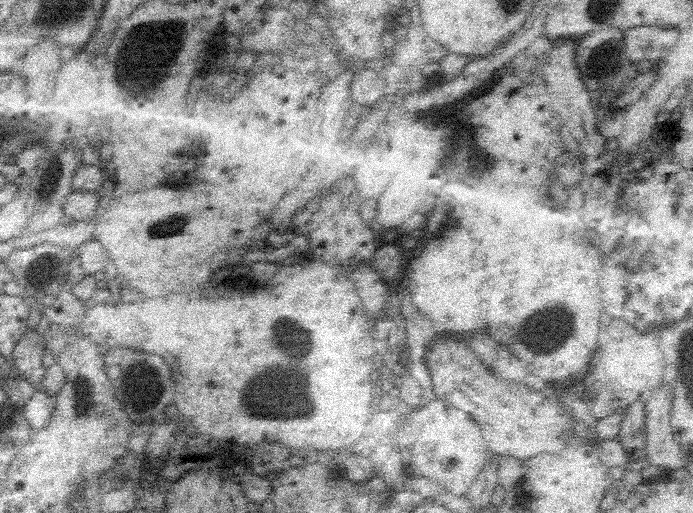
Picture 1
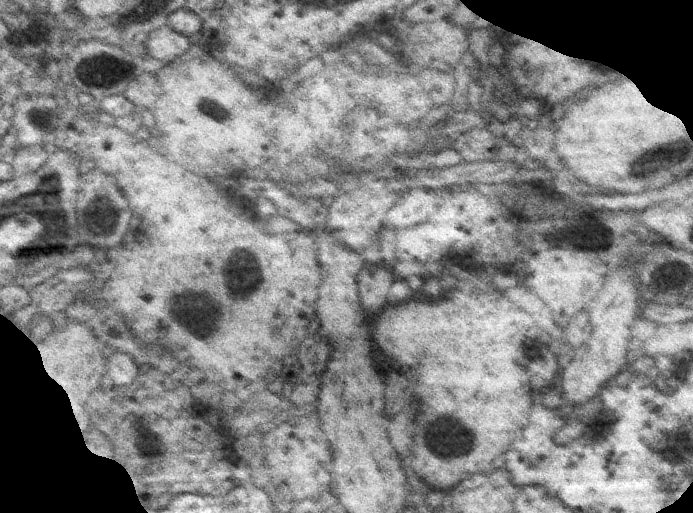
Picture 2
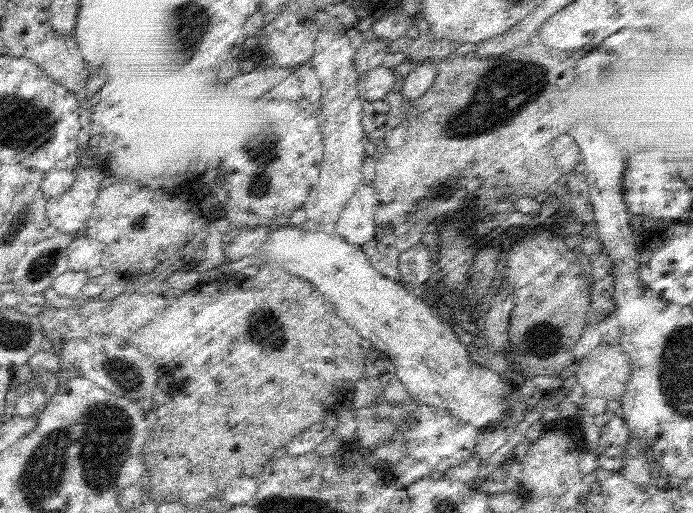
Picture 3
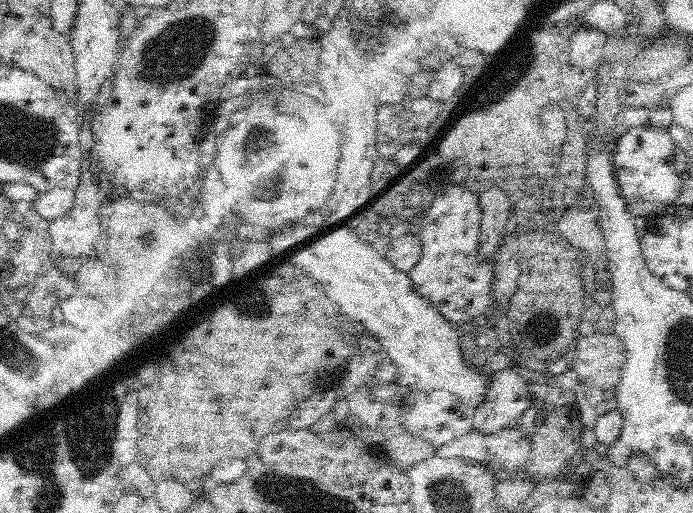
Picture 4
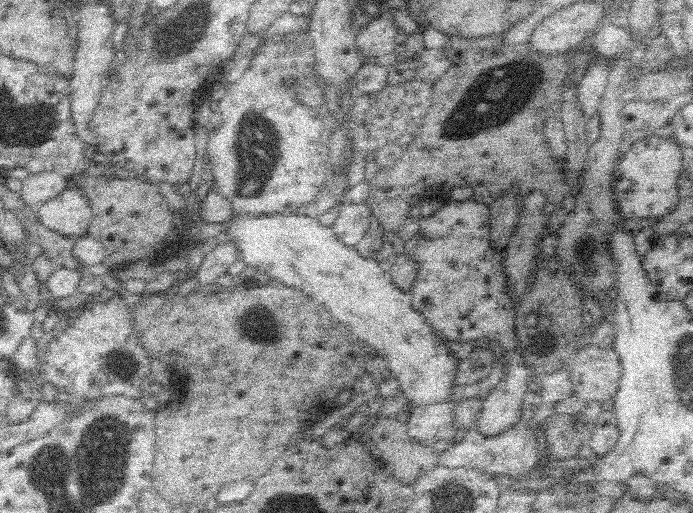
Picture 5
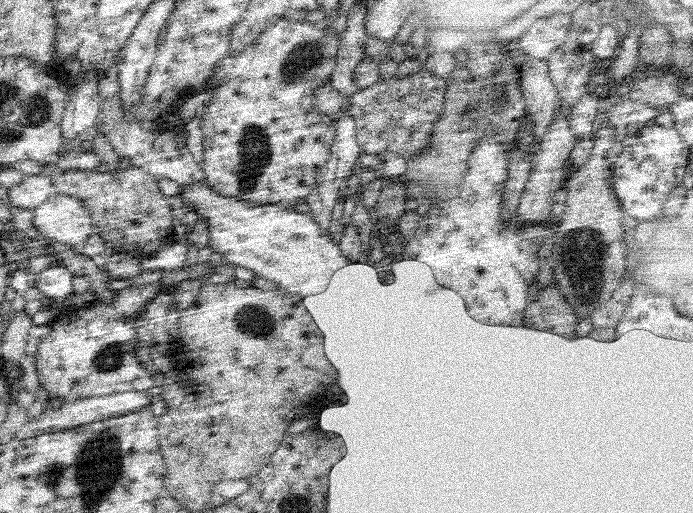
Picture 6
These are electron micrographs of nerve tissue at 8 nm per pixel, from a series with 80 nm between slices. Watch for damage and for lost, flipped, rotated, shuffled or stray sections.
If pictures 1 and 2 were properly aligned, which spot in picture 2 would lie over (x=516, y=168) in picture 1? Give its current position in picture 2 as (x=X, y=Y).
(x=541, y=301)

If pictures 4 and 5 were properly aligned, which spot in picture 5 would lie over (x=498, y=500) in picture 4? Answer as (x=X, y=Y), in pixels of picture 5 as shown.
(x=497, y=511)

